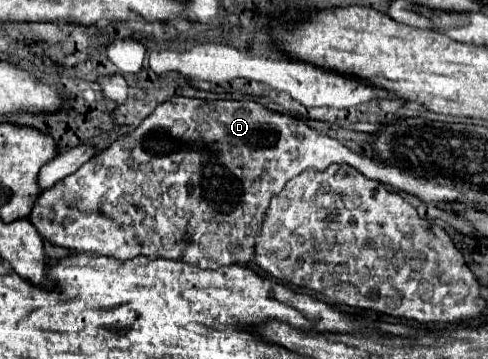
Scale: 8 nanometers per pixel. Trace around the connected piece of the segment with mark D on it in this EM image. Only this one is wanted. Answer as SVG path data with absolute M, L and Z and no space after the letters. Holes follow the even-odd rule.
M173 98L159 104L135 132L119 136L107 150L91 158L91 162L81 166L75 174L61 180L55 188L43 192L35 200L29 220L43 238L55 246L75 252L113 256L119 260L147 254L147 258L173 258L187 264L197 262L209 268L249 264L253 260L253 240L259 234L257 226L261 222L263 210L269 206L271 196L283 190L285 182L299 172L307 168L325 170L331 164L349 164L367 178L391 184L393 188L417 196L423 202L435 204L443 210L453 202L451 186L409 176L395 166L387 166L375 158L351 152L341 142L311 130L301 118L275 112L251 100L205 102L195 98ZM219 230L223 230L223 240L213 240ZM173 242L179 244L179 256L169 254L173 250Z

